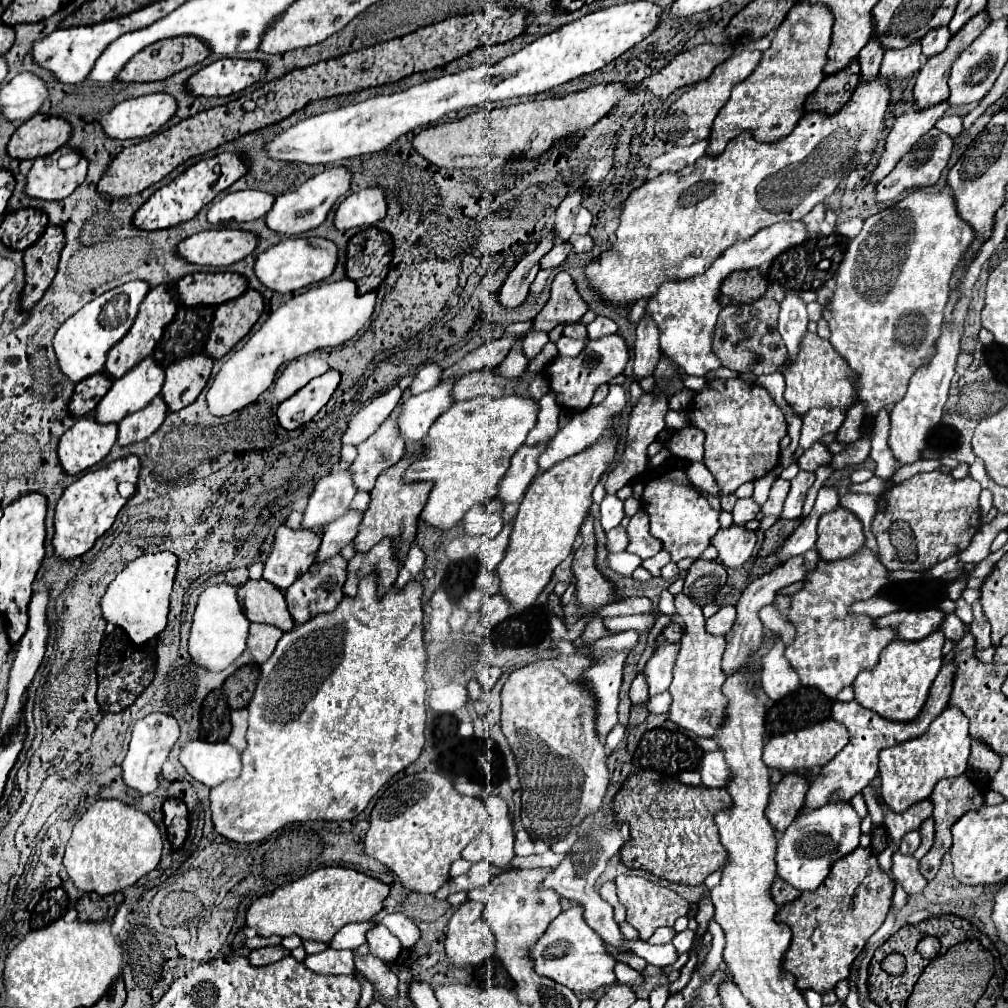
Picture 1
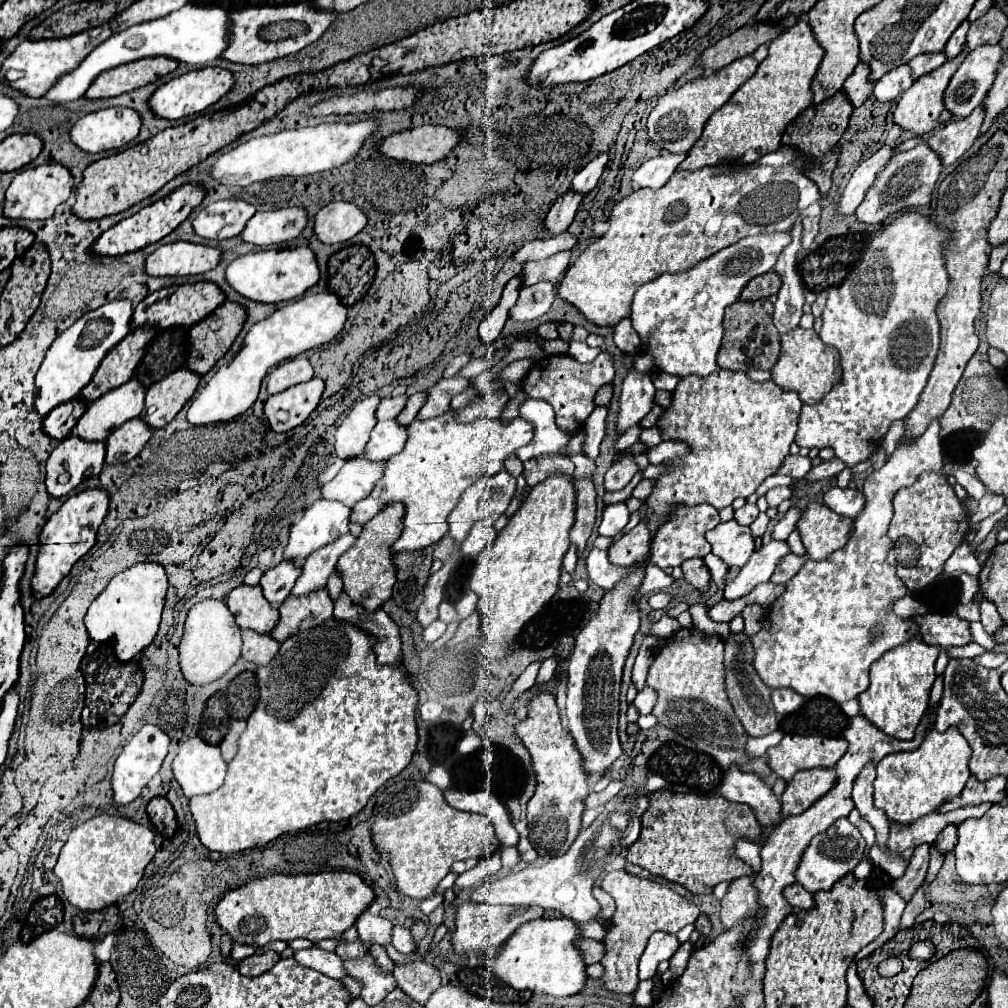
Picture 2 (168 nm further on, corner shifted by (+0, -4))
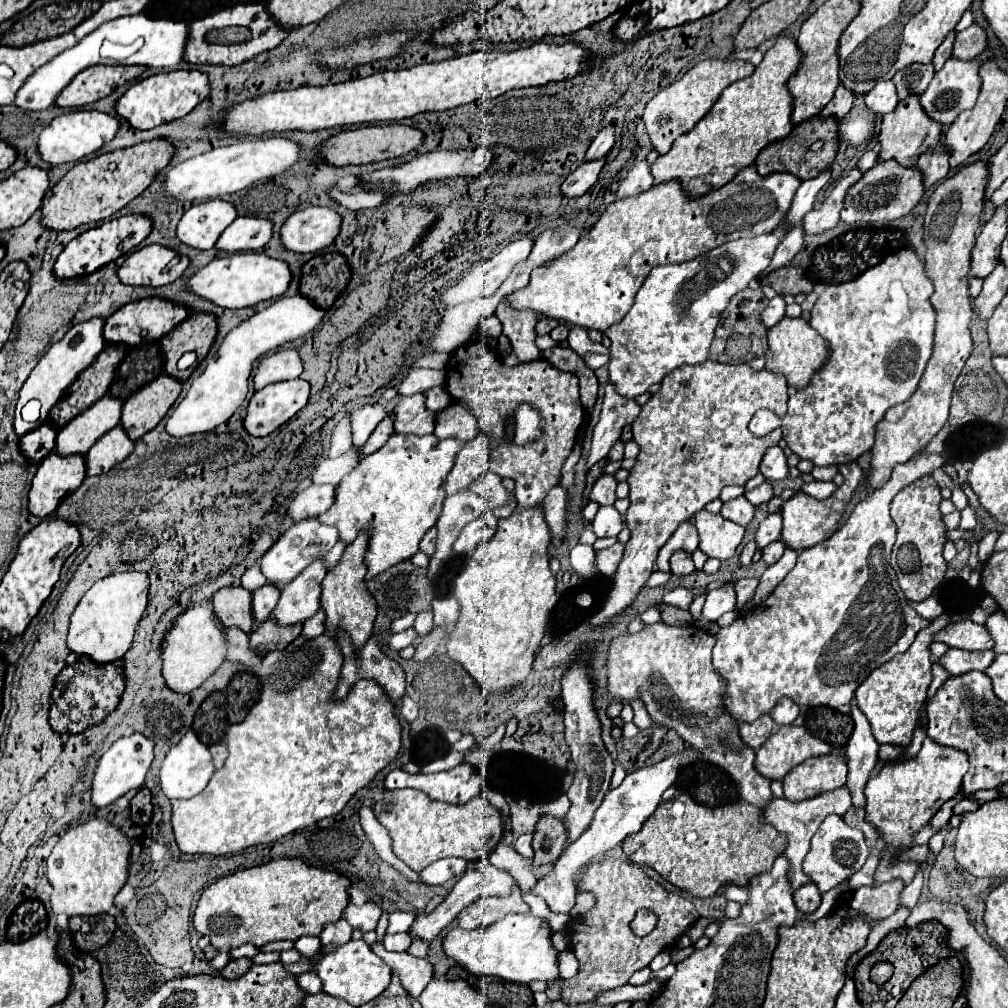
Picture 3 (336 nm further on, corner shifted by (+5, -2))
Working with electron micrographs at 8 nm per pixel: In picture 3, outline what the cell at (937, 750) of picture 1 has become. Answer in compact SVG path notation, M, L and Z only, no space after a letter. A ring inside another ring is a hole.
M929 737L925 739L921 751L915 759L909 761L887 761L877 777L871 777L865 785L865 819L871 823L885 843L881 853L881 865L877 867L877 877L873 885L881 885L893 879L901 879L909 885L919 871L917 861L899 859L901 849L911 849L915 845L913 837L931 821L931 817L939 811L939 807L955 797L961 789L961 779L969 769L969 761L965 753L953 747L941 747L933 743Z

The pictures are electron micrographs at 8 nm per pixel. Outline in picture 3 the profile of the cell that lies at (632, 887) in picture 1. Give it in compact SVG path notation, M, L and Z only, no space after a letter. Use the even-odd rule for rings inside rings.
M603 859L591 863L577 883L577 893L585 891L595 895L595 907L581 917L573 917L563 931L569 939L569 949L573 955L577 953L575 957L579 961L579 973L575 979L565 979L559 985L561 1001L567 1005L591 1003L599 993L623 987L635 971L647 967L661 951L673 947L677 939L699 919L695 905L687 897L669 893L629 859ZM641 907L659 915L655 931L647 937L635 937L629 927Z

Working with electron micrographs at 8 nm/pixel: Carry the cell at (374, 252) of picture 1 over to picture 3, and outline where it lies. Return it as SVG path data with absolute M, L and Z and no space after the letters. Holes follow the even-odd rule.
M339 253L315 255L301 267L299 293L321 309L329 309L351 277L349 265Z

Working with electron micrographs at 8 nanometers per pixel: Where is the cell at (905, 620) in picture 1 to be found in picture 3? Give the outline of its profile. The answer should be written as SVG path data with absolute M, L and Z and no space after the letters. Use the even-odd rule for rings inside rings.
M971 619L949 623L933 639L947 643L949 647L957 647L957 649L965 649L965 651L993 649L993 639L989 637L989 631L983 625L973 623Z

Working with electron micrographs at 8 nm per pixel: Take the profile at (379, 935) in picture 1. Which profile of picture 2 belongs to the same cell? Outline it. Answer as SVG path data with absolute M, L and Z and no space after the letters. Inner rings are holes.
M362 913L356 921L356 931L360 941L364 943L378 943L378 945L388 945L392 941L392 923L380 915L372 913Z

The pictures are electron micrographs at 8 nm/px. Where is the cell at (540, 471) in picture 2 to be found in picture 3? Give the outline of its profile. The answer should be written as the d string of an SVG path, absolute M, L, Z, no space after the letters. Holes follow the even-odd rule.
M483 339L467 341L465 345L461 345L461 349L455 349L451 359L447 361L445 375L447 375L445 389L451 397L451 405L463 405L465 409L473 411L473 415L479 421L479 431L489 441L489 447L491 447L489 471L493 471L495 475L499 475L503 479L511 477L515 481L515 497L519 503L517 505L519 511L535 507L539 501L543 501L543 497L549 493L549 489L561 481L561 467L563 467L567 455L571 453L571 449L575 445L577 429L583 423L585 413L583 413L583 407L579 401L577 377L573 373L565 373L565 371L551 367L545 359L537 359L537 361L529 361L529 363L517 363L513 367L507 367L499 359L499 355L485 345ZM521 403L529 403L531 407L539 409L539 413L541 413L541 437L519 447L513 441L507 441L505 429L507 429L507 419L511 417L511 413L515 413L517 405L521 405Z

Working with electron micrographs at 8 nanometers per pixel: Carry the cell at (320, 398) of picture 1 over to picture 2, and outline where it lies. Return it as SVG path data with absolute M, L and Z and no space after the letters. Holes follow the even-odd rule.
M314 377L310 379L310 383L300 383L298 387L290 387L290 391L270 395L264 405L270 427L278 433L284 433L302 425L318 407L324 387L324 381Z

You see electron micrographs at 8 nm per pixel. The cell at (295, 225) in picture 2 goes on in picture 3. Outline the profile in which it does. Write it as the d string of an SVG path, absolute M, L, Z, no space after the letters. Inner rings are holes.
M237 217L217 239L215 249L225 253L257 251L261 249L273 233L273 223L259 217Z

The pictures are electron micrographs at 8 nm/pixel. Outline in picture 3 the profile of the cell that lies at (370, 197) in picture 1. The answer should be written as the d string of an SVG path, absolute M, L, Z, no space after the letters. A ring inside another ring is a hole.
M307 207L291 213L281 225L281 245L293 253L315 253L339 235L341 217L329 207Z

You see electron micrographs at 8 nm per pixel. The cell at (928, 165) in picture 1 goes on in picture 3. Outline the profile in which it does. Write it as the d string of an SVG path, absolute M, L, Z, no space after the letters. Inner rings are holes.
M883 161L877 163L873 169L865 171L861 179L849 187L849 193L845 195L843 209L841 209L841 221L843 223L857 223L857 221L891 221L905 217L923 197L923 181L919 169L903 169L897 165L897 161Z

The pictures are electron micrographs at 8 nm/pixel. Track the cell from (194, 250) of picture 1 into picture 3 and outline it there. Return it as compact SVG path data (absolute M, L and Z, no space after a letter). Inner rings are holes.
M149 245L131 253L119 267L117 277L125 285L161 287L173 283L187 269L189 259L181 257L173 249L161 245Z

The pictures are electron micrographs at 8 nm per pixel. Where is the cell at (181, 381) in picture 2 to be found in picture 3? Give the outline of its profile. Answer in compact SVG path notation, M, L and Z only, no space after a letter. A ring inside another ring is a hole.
M161 375L137 393L133 393L121 411L121 427L131 441L137 441L151 431L175 403L181 383L169 375Z

